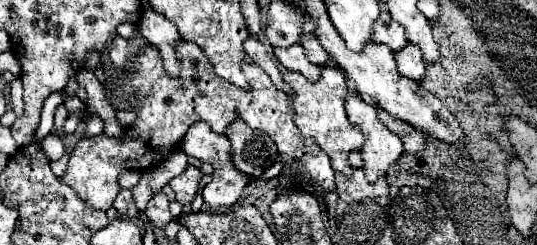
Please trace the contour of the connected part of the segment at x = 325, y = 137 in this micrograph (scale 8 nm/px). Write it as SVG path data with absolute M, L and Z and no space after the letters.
M322 67L320 79L318 81L308 81L304 75L288 71L284 73L284 81L292 87L292 91L296 93L294 97L290 97L290 103L294 107L294 123L300 129L300 133L304 137L314 137L314 141L320 145L322 151L328 153L334 171L340 171L344 175L352 175L350 163L348 163L348 153L354 149L360 149L364 143L364 135L354 129L354 125L348 123L346 119L346 111L344 111L344 95L346 95L346 77L342 75L340 69Z

